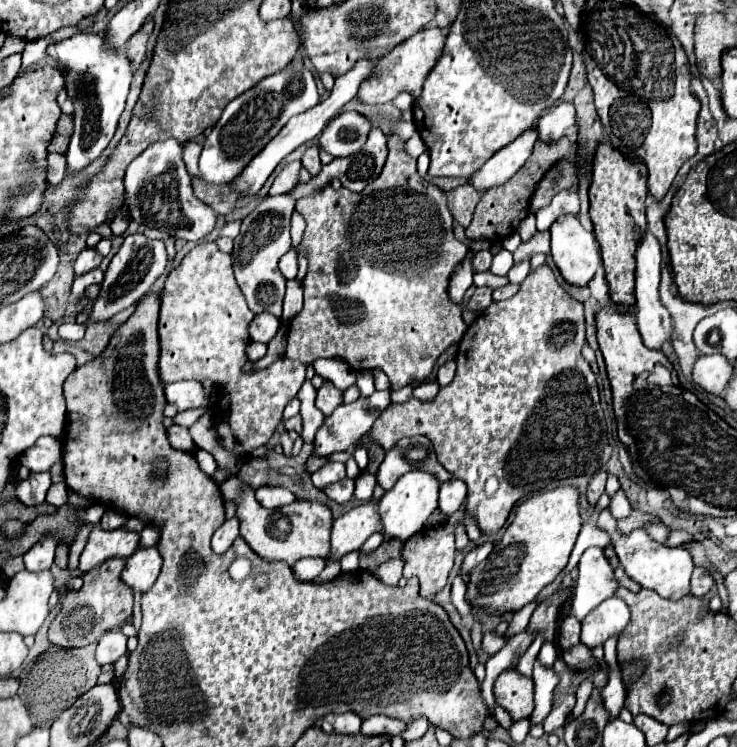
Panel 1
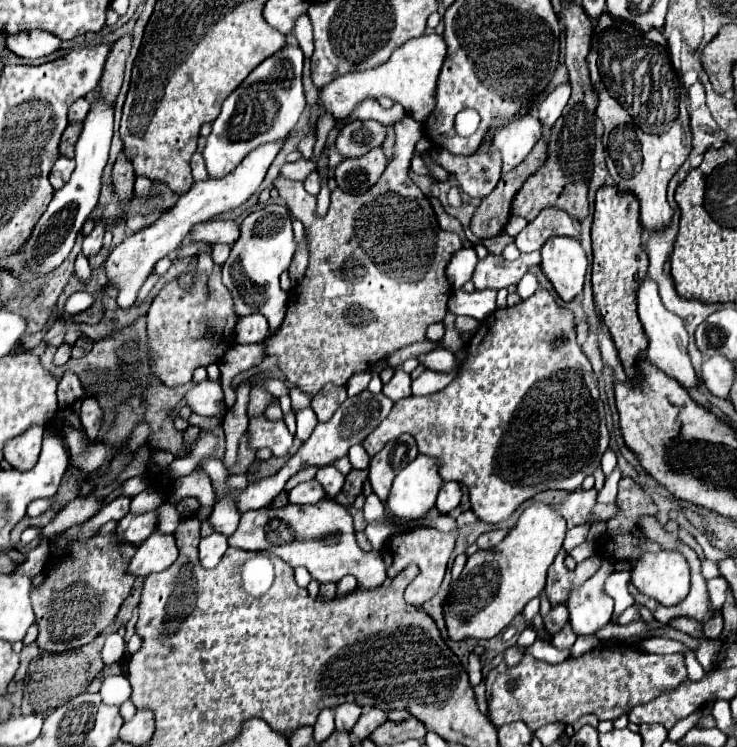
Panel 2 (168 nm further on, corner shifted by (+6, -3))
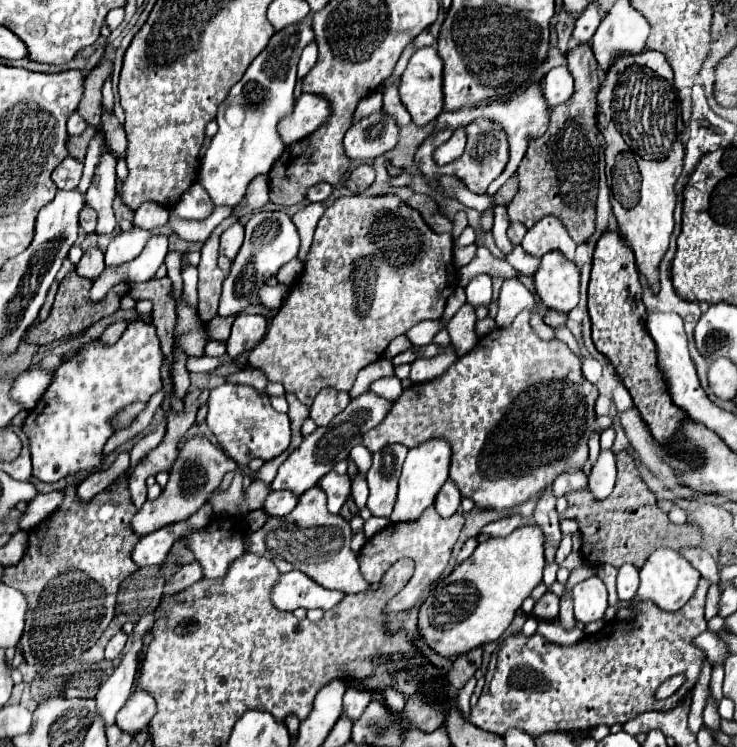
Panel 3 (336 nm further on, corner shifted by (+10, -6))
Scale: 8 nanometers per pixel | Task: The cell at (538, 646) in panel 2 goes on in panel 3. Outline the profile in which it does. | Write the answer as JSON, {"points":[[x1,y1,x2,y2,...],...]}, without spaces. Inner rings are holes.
{"points":[[554,620,554,622,540,622,536,632,540,636,544,636,550,644,556,644,556,646,574,646,584,636,584,632,580,628,574,628,574,630,560,628,558,620]]}

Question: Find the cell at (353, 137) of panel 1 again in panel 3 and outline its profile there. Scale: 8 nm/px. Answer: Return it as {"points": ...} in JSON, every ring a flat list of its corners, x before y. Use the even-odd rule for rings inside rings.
{"points":[[382,110,350,126,344,136,344,152,352,160,374,160,398,142,398,126]]}

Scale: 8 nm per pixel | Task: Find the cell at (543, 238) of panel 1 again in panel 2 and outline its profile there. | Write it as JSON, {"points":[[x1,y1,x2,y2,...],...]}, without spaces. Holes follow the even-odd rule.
{"points":[[540,251,522,253,516,261,506,261,502,255,486,255,482,261,478,261,472,281,476,289,502,289,508,285,518,285,524,273,536,265,540,265]]}

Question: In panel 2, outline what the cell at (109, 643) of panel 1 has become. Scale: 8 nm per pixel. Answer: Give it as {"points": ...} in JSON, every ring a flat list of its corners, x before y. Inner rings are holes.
{"points":[[118,633,108,635,108,637,106,637,106,645,104,645,104,649,102,649,102,659,104,659,104,663,106,663,106,665,112,665,112,663,120,661,122,655,124,655,124,649,126,649,124,637,120,637]]}

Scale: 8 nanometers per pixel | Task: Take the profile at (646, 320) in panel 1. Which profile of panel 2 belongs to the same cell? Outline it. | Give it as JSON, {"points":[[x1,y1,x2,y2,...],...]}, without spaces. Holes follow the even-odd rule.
{"points":[[648,277,644,279,644,283,640,285,638,289,638,315,640,315,640,321,644,325,644,331,648,335,648,361,652,365,656,365,658,369,662,369,668,377,672,379,678,379,678,383,686,389,696,389,698,387,698,377,696,377,696,371,690,363,690,357,688,357,688,351,686,351,686,345,688,345,688,331,684,327,684,321,676,315,676,313,670,313,662,301,660,301,660,295,658,295,658,287,654,281,650,281]]}

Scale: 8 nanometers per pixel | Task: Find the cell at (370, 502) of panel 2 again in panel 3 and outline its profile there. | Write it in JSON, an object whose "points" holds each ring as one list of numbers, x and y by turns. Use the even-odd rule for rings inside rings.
{"points":[[356,476,352,480,352,498,356,502,356,506,362,510,366,506,366,500,368,500,368,486,366,486,366,480,364,476]]}

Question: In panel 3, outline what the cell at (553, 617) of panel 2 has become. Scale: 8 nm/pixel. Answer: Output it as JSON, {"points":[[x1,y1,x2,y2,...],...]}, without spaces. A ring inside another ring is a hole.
{"points":[[546,592,534,606,534,618,536,620,556,620,558,618,558,606,560,598,554,596,552,592]]}

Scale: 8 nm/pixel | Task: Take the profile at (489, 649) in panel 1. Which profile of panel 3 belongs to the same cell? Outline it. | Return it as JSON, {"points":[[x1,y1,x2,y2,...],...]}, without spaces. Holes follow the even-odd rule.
{"points":[[470,678,458,692,458,710,462,710,462,714,468,718,470,716,470,696,474,692,476,686,476,678]]}

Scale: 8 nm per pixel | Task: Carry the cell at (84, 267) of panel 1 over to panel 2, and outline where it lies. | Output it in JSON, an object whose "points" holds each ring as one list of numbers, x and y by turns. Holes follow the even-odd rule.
{"points":[[98,219,98,221,96,221,96,225,94,225,94,229,92,229,92,233,90,233,90,235,86,235,86,237,84,237,84,241,82,241,82,253,84,253,86,257,96,255,96,253,102,249,104,233,106,233,106,227,104,227,102,219]]}

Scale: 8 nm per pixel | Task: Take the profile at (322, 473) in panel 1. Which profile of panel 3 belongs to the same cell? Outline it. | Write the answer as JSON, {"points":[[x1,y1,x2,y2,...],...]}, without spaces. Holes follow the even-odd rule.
{"points":[[328,472,322,480,320,480,320,484,318,484,324,492,326,492,326,496,328,496,328,508,330,508,330,512,340,512,340,508,342,508,342,504,346,502,346,498,348,498,348,494,350,494,350,478,348,476,340,476,340,474,336,474,336,472]]}

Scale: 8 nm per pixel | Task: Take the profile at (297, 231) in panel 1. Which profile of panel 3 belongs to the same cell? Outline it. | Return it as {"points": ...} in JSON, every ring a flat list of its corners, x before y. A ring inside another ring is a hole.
{"points":[[362,164,362,166,354,168,354,170,348,174,344,186,346,186,350,192,354,192,354,194,362,194,372,182,374,182,374,166,372,166,372,164]]}

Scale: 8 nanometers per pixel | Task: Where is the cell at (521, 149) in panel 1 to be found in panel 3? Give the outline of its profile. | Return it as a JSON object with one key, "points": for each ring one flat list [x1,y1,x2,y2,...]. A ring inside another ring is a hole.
{"points":[[531,84,526,87,524,92,514,93,510,100,502,102,502,100,494,100,492,104,486,104,486,106,478,106,478,108,462,108,454,112,441,112,436,118,436,124,433,134,436,134,446,128,455,130,460,126,466,126,470,122,476,120,476,118,486,118,486,120,492,120,494,124,502,126,502,130,506,132,506,140,508,140,508,150,510,150,510,160,504,168,504,172,490,184,488,188,488,194,494,194,518,168,518,164,522,162,524,154,526,154,526,148,532,140,540,138,546,128,548,128,548,122,550,122,550,110,546,108,546,102,542,100,542,92,540,92,540,84]]}

